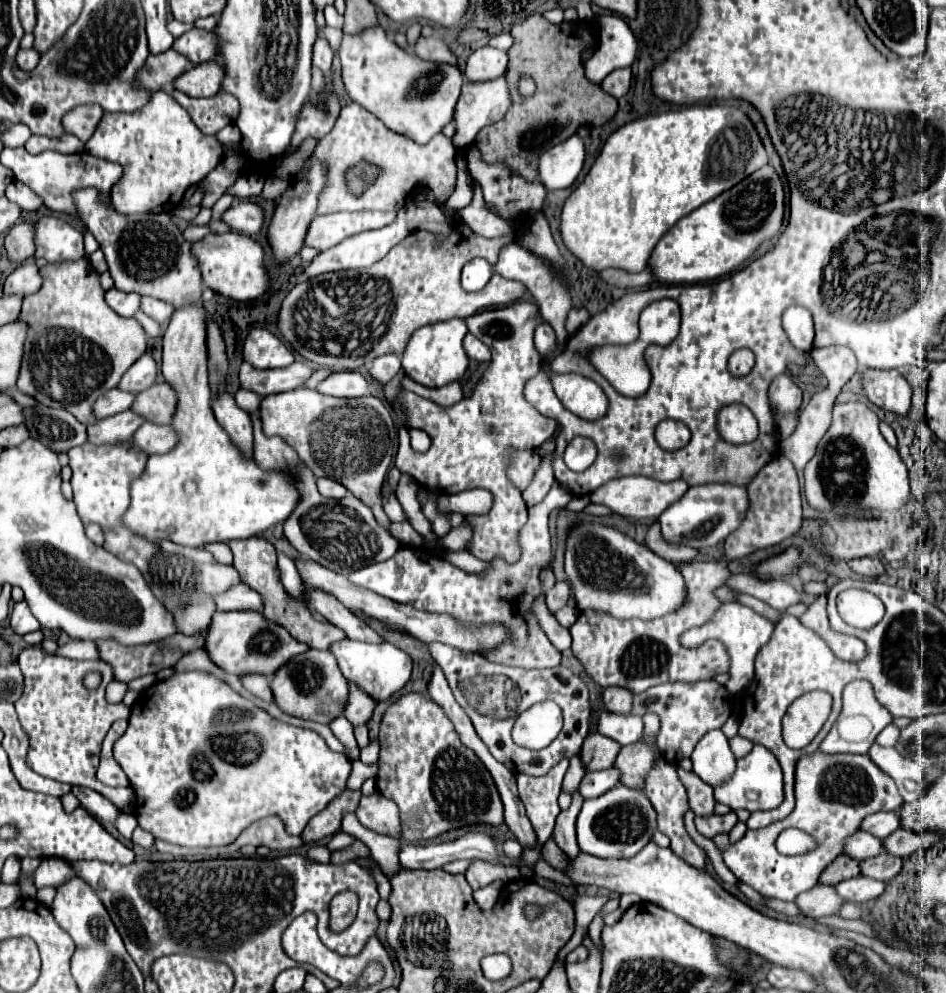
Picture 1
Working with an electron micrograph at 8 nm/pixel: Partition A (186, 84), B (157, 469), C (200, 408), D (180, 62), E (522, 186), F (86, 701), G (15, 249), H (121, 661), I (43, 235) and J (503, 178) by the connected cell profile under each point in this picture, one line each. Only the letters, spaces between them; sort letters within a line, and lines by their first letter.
A
B C
D
E J
F
G
H
I

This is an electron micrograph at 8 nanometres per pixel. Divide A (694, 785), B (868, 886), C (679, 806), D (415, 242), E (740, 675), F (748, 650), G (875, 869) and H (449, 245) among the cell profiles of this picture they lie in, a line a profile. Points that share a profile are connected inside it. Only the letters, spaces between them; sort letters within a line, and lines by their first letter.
A
B
C
D H
E F
G

